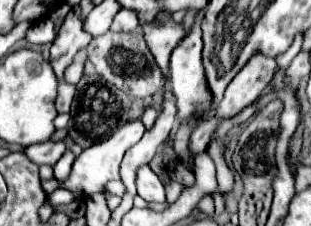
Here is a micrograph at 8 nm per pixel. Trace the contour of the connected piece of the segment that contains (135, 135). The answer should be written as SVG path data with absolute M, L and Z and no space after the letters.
M132 119L132 121L124 123L114 135L110 135L110 137L106 137L104 141L94 143L92 147L84 149L82 155L74 161L72 171L70 171L70 177L68 177L64 183L60 183L60 181L56 181L56 179L44 181L44 183L42 183L44 193L50 195L50 193L52 193L54 189L58 189L58 187L70 189L70 191L76 195L76 199L82 199L82 195L100 193L102 187L104 187L108 181L112 181L112 179L120 179L118 169L120 169L120 161L122 161L122 157L124 157L124 151L126 151L128 147L132 147L132 143L136 143L136 141L144 135L144 131L146 131L146 127L144 127L142 119Z

